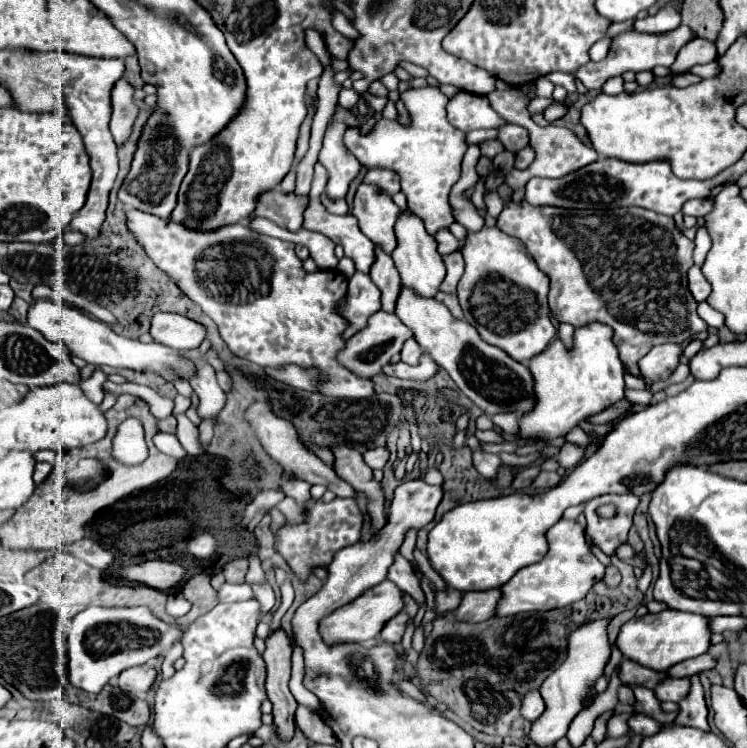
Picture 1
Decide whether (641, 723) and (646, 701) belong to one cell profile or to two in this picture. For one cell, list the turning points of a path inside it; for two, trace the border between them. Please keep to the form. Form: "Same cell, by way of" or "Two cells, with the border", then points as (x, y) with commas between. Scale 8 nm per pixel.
Two cells, with the border (634, 713), (648, 714), (649, 716), (652, 716), (655, 720), (658, 720), (660, 721), (660, 723), (663, 724)

